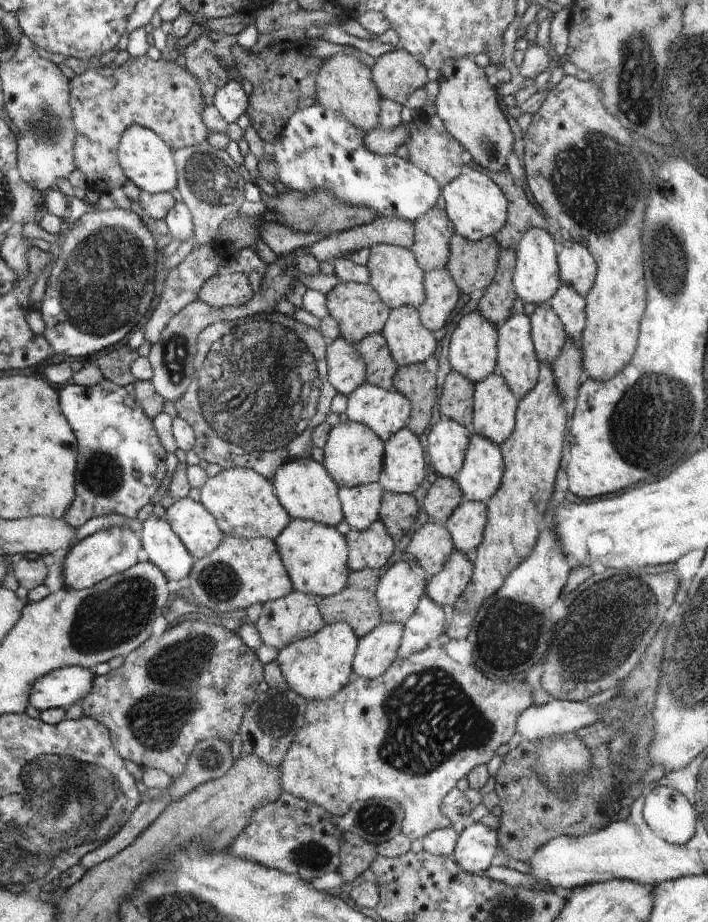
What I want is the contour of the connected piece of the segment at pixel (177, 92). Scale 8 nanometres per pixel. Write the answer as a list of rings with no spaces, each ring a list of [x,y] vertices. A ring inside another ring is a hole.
[[[148,56],[129,57],[120,64],[110,78],[102,76],[96,70],[86,70],[72,78],[71,82],[72,124],[76,126],[75,164],[86,177],[87,186],[100,194],[111,193],[121,189],[127,182],[120,162],[117,148],[120,136],[132,124],[140,124],[160,136],[173,150],[196,146],[207,140],[209,130],[202,120],[202,112],[206,108],[200,90],[200,82],[188,69],[177,65],[174,60],[160,57],[152,60]]]

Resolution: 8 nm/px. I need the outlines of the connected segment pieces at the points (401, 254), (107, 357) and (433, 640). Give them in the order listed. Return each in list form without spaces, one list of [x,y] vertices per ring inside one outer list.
[[[380,244],[370,247],[368,262],[365,264],[370,272],[370,286],[378,292],[378,296],[389,309],[409,306],[418,308],[426,300],[424,290],[424,270],[412,254],[412,250],[390,244]]]
[[[126,344],[120,348],[112,348],[108,352],[101,353],[92,362],[100,370],[102,376],[110,382],[126,386],[126,384],[135,381],[130,366],[138,357],[140,357],[138,350],[133,350]]]
[[[422,596],[414,614],[403,624],[397,656],[404,660],[412,654],[426,650],[437,644],[438,637],[444,632],[444,609],[428,596]]]

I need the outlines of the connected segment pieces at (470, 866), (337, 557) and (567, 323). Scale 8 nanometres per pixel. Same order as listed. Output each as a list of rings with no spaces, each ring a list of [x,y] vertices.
[[[471,822],[458,835],[452,859],[468,874],[484,872],[494,861],[499,849],[497,830],[482,822]]]
[[[291,518],[290,524],[276,538],[275,543],[292,586],[297,591],[311,594],[319,599],[336,596],[346,588],[350,574],[347,540],[336,527],[311,520]]]
[[[562,283],[548,305],[562,321],[567,337],[582,348],[582,330],[586,328],[585,298]]]

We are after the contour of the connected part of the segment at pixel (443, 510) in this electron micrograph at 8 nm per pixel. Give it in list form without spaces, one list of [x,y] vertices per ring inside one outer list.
[[[434,475],[431,483],[432,486],[428,488],[424,498],[424,510],[430,520],[445,525],[452,512],[462,502],[463,492],[452,477]]]

